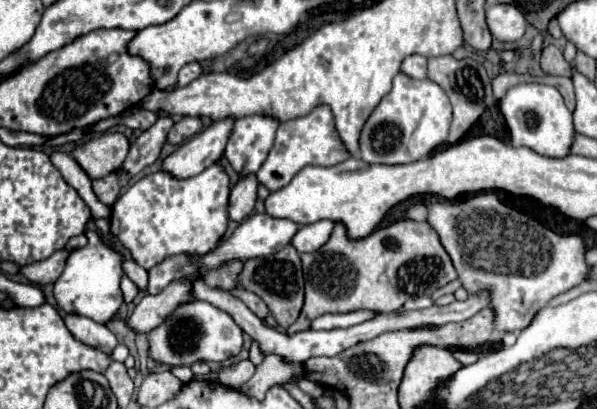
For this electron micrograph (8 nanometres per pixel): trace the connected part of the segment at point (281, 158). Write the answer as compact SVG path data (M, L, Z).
M318 105L304 117L296 117L296 119L280 123L280 127L276 131L274 147L268 153L262 167L258 169L256 177L270 191L278 191L284 185L288 185L290 179L306 165L328 165L328 167L332 167L336 163L342 163L348 157L350 157L350 153L344 147L342 139L338 137L338 131L334 127L334 115L332 115L330 107Z

